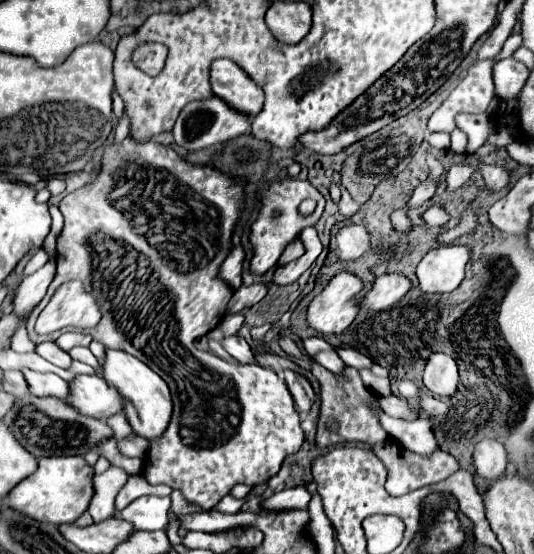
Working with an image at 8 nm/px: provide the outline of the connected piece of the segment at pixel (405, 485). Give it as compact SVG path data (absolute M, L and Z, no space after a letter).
M385 438L383 442L379 444L373 444L371 450L375 452L375 456L385 464L387 468L387 482L385 482L385 488L391 496L401 496L401 494L407 494L411 490L417 490L421 486L427 486L427 484L435 484L449 477L452 474L452 470L459 468L459 462L449 454L449 452L443 452L443 450L435 450L433 454L429 456L421 456L421 454L415 454L411 450L407 450L403 444L399 444L397 440L391 440L391 438Z

